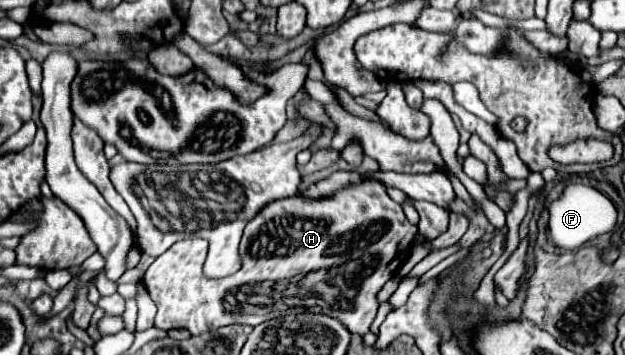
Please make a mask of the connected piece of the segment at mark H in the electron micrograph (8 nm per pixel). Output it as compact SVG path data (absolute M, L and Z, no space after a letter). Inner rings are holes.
M378 182L340 190L322 202L308 202L298 196L270 202L244 228L240 242L244 264L238 274L218 280L206 278L202 264L208 242L202 238L186 244L184 240L176 242L150 264L144 284L158 308L154 326L160 330L188 328L196 336L236 322L258 326L288 314L314 312L340 320L350 334L364 336L378 310L376 292L408 256L416 230L406 220L402 206ZM334 270L336 276L332 276ZM322 272L330 274L328 282L318 276ZM280 280L298 280L296 296L278 294L274 284ZM336 280L342 282L340 288L334 286Z

